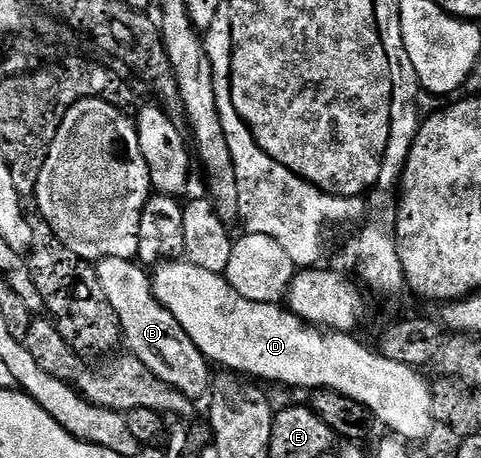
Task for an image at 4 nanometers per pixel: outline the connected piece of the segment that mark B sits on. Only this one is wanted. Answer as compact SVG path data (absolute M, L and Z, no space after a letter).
M121 257L100 259L97 263L99 284L101 289L105 289L105 297L109 297L109 305L113 305L117 313L122 342L127 342L126 350L139 359L145 369L161 377L165 385L177 389L193 401L199 401L213 387L209 360L203 356L201 349L197 349L197 345L193 345L185 329L177 325L177 317L173 317L173 313L169 313L169 309L155 299L151 275L142 270L146 271L138 262Z

